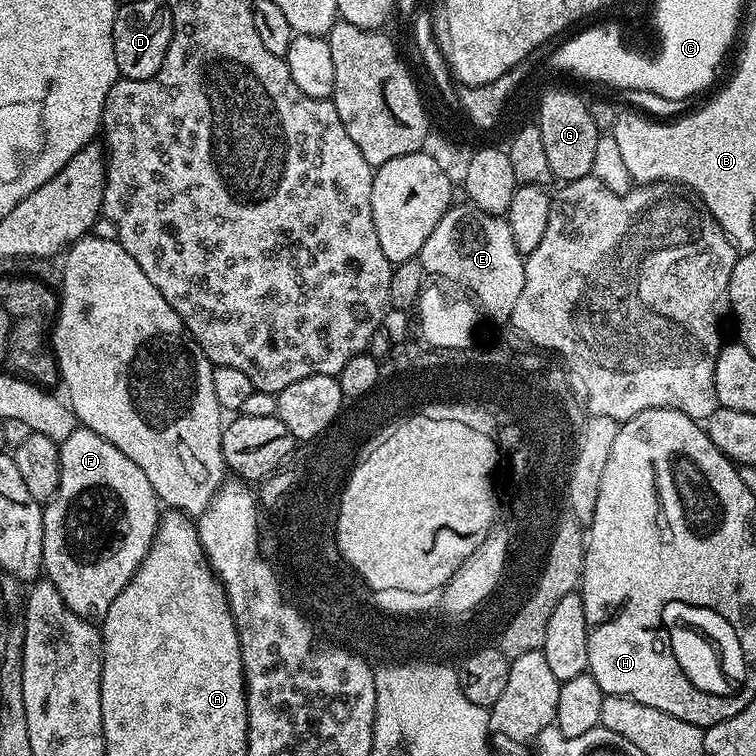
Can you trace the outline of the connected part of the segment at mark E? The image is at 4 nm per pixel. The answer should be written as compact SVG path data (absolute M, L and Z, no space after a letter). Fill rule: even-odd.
M471 206L449 208L448 213L438 222L438 226L434 226L434 234L426 238L426 246L422 246L418 259L429 277L439 278L444 282L447 282L446 280L460 282L462 287L469 288L471 291L469 293L474 298L492 298L492 309L487 315L500 319L500 322L511 317L514 302L518 302L518 294L522 294L525 257L518 250L518 246L514 246L514 234L510 234L510 226L504 216L491 216L490 213Z

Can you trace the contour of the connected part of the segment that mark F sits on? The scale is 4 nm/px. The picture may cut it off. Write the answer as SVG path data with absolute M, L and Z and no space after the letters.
M78 426L70 434L70 438L66 438L60 444L60 485L58 490L52 496L52 499L43 505L44 510L44 567L47 579L52 581L56 589L62 594L62 598L66 602L66 606L70 606L70 610L74 610L74 614L85 618L103 618L108 613L110 606L118 594L122 594L122 590L132 581L137 568L146 558L146 554L150 550L152 540L156 537L156 531L160 525L160 517L162 515L162 501L156 496L154 486L150 486L150 478L146 478L146 474L142 474L142 470L138 470L138 466L134 466L134 462L130 458L126 458L126 454L122 454L122 450L118 450L118 446L114 446L110 442L106 442L106 438L102 438L98 434L94 434L89 428Z

